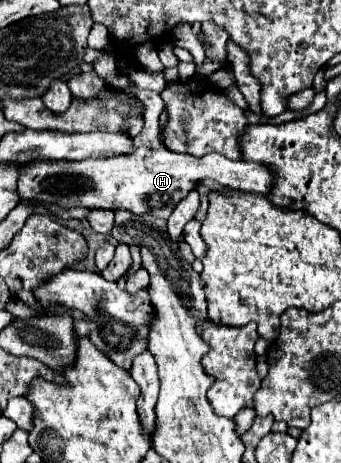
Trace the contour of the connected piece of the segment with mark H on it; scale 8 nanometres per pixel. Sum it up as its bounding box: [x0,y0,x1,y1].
[17,90,271,218]

